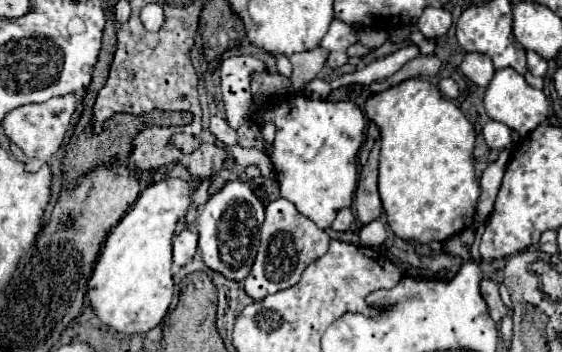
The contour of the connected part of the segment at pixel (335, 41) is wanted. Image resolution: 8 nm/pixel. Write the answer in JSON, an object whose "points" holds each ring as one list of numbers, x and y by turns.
{"points":[[333,21,327,35,321,41,321,47,329,49,329,53,331,53,331,57,327,59,327,65,333,71,347,63,347,53,345,51,353,43,357,43,357,31,343,21]]}

